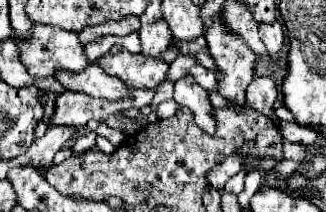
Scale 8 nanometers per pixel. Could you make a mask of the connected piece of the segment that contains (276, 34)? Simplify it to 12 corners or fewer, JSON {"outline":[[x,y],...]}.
{"outline":[[260,23],[260,37],[268,53],[284,45],[282,23]]}

